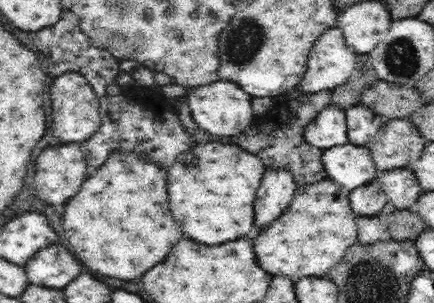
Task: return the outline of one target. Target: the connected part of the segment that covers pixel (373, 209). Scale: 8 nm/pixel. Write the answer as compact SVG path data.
M377 173L374 180L350 191L354 214L360 214L360 217L377 215L389 201L388 195L382 190L380 175Z

